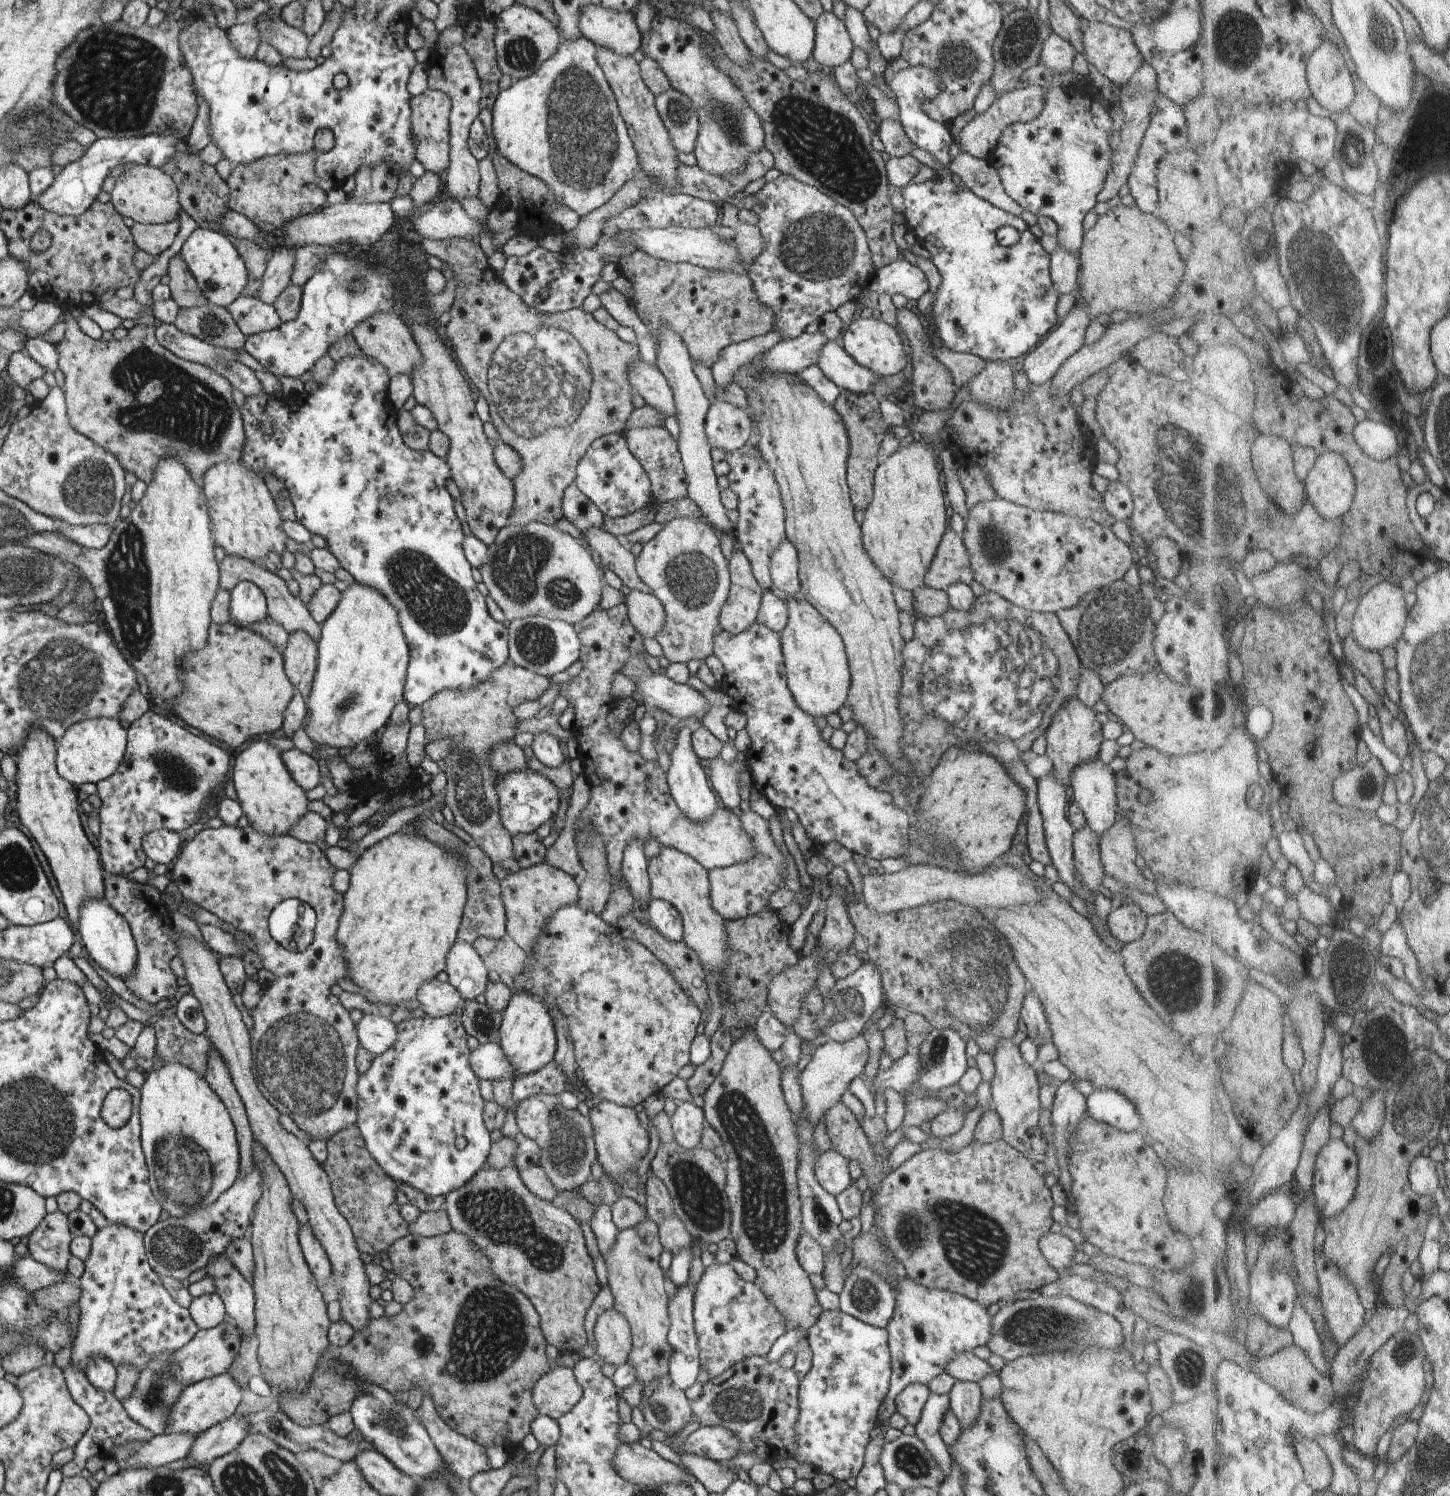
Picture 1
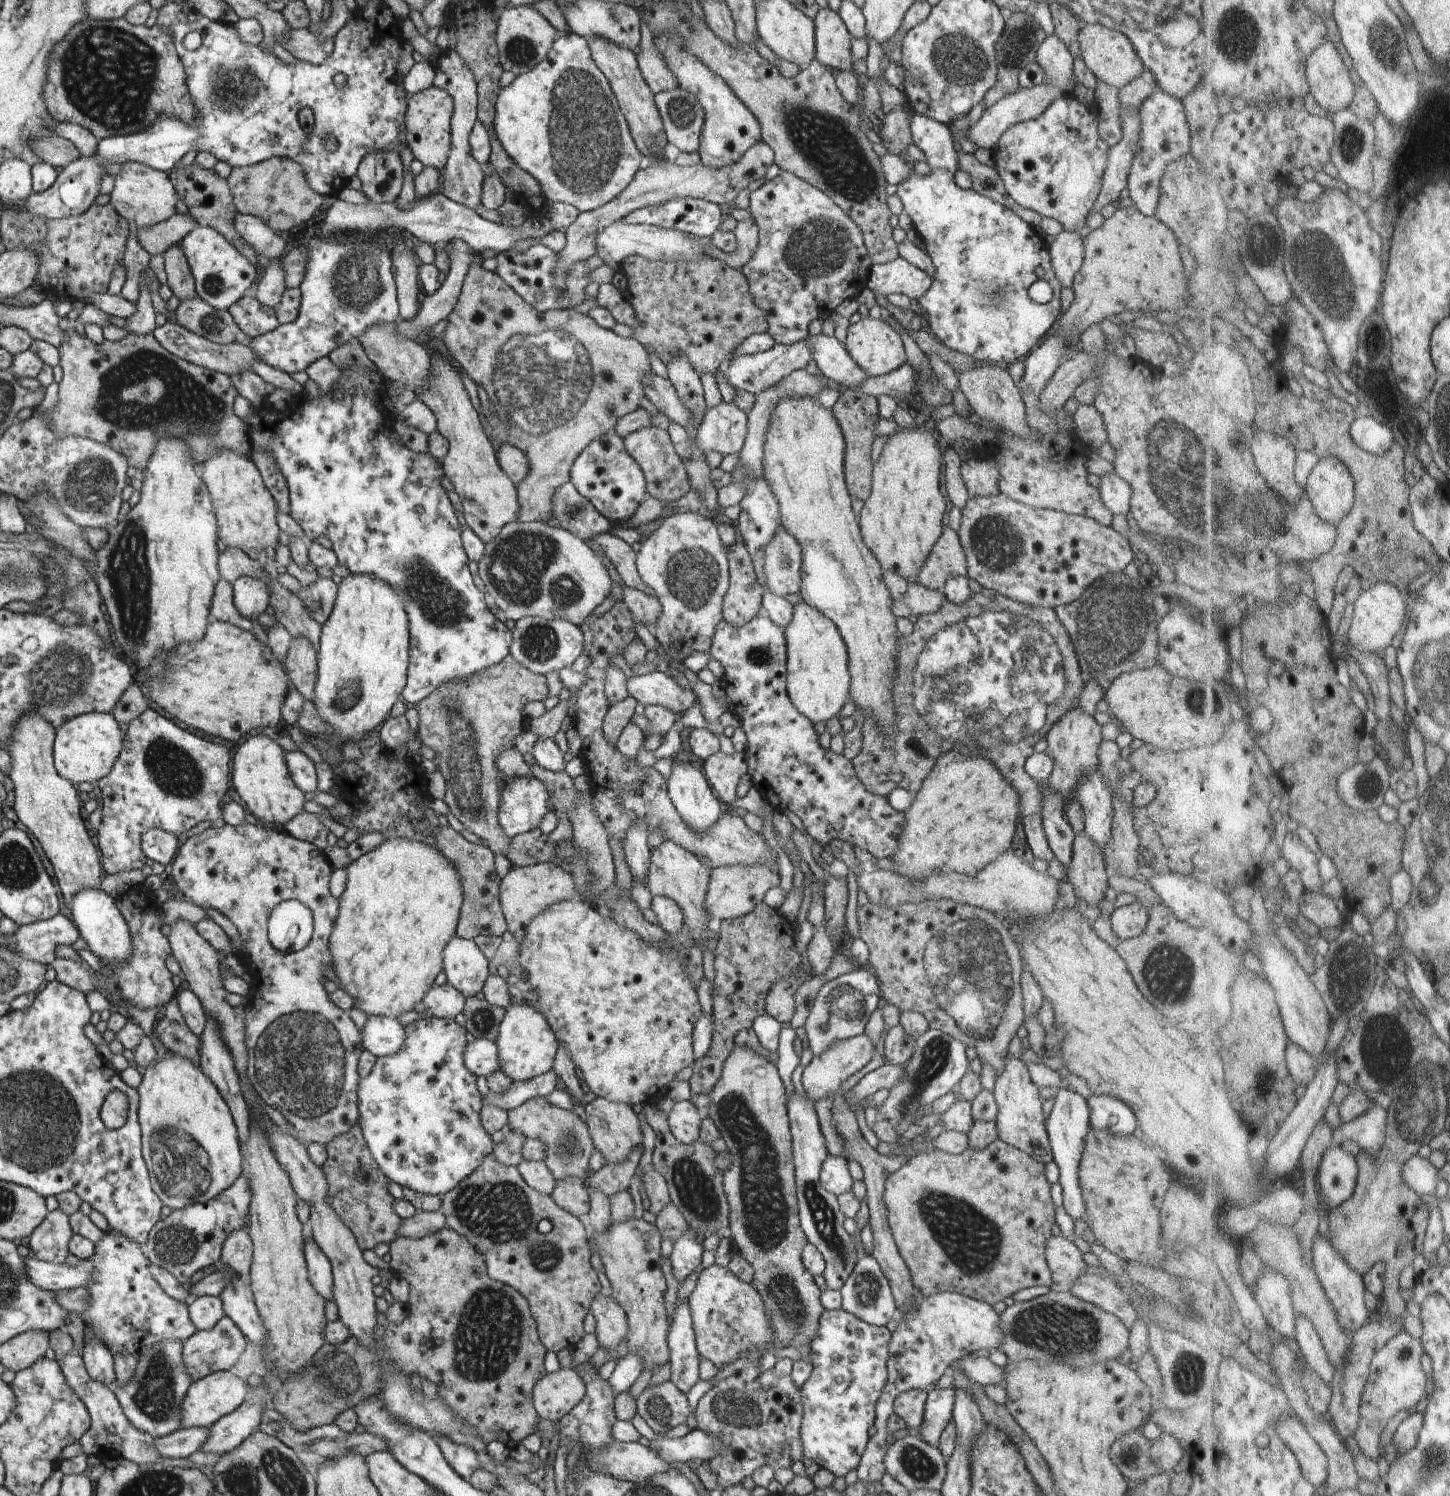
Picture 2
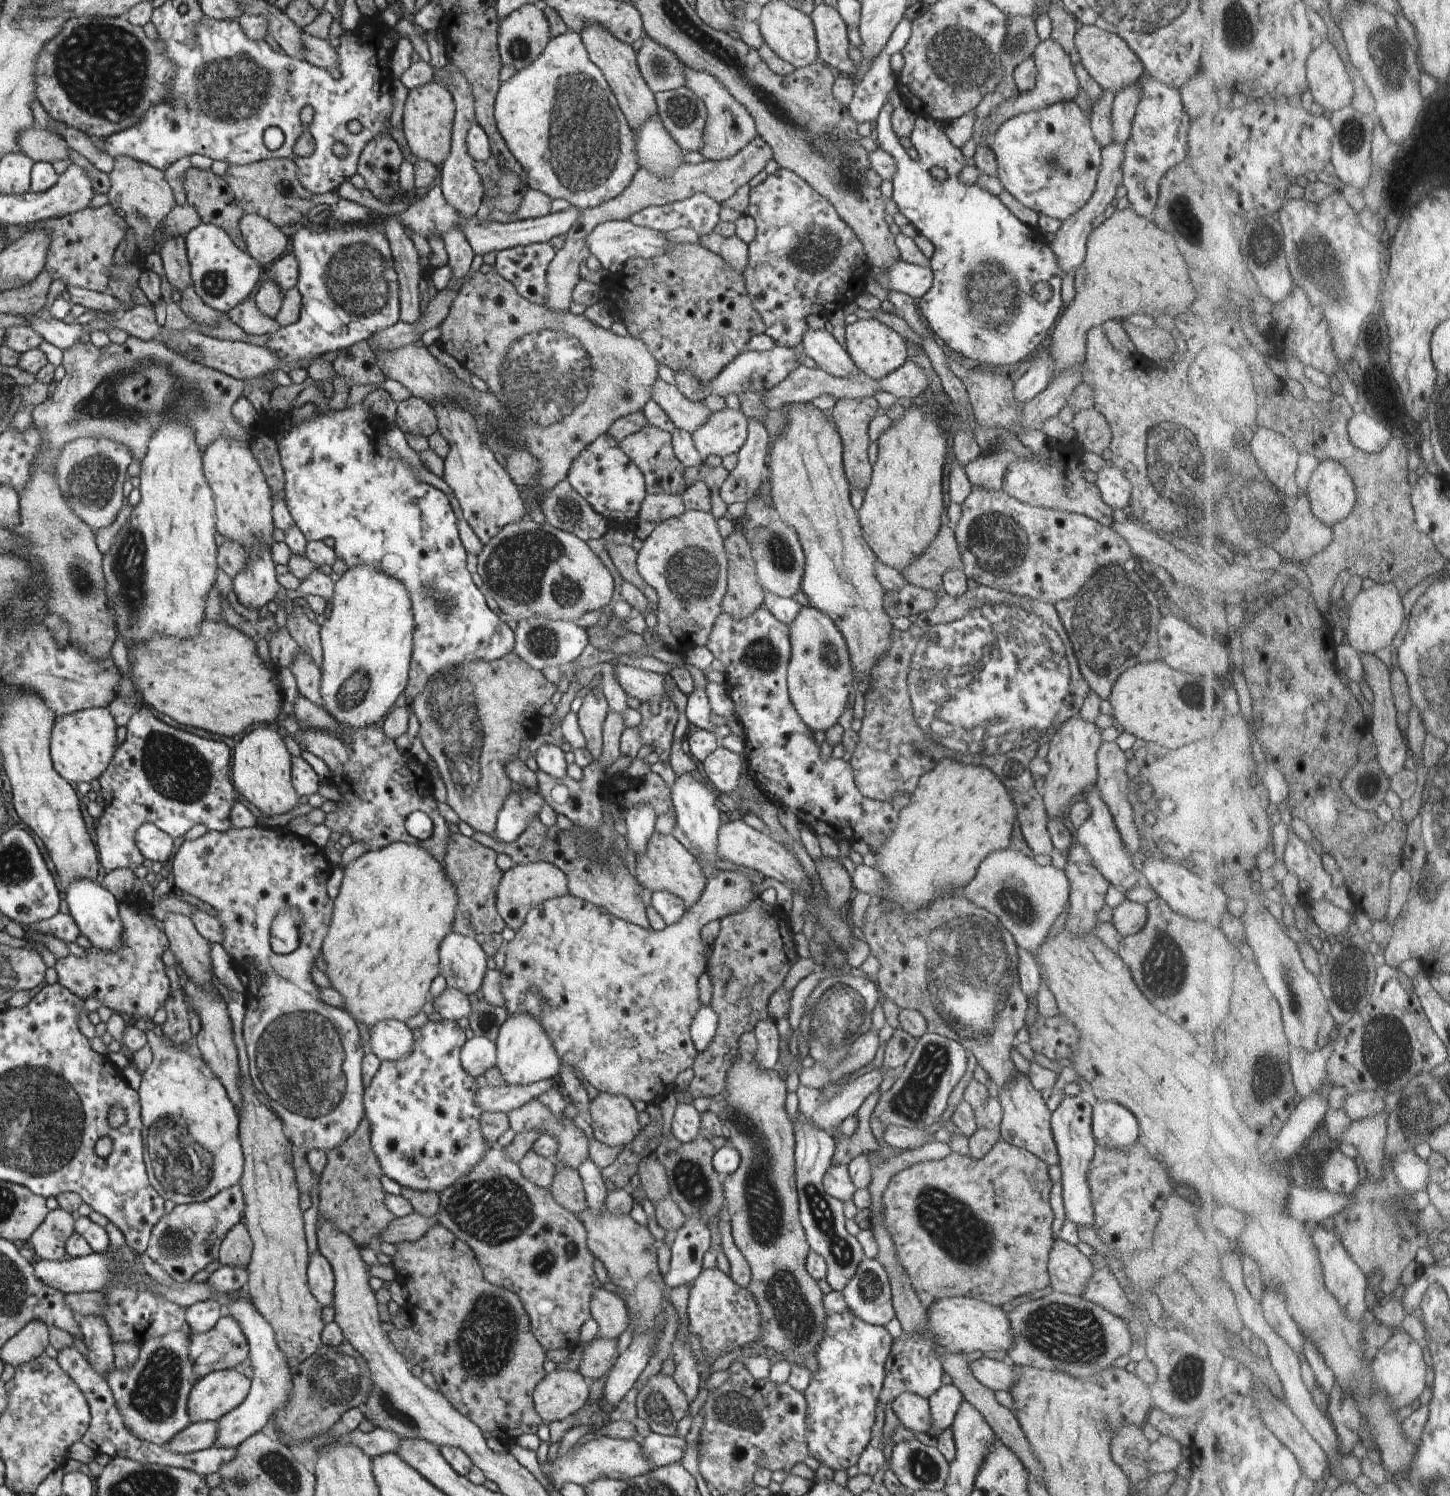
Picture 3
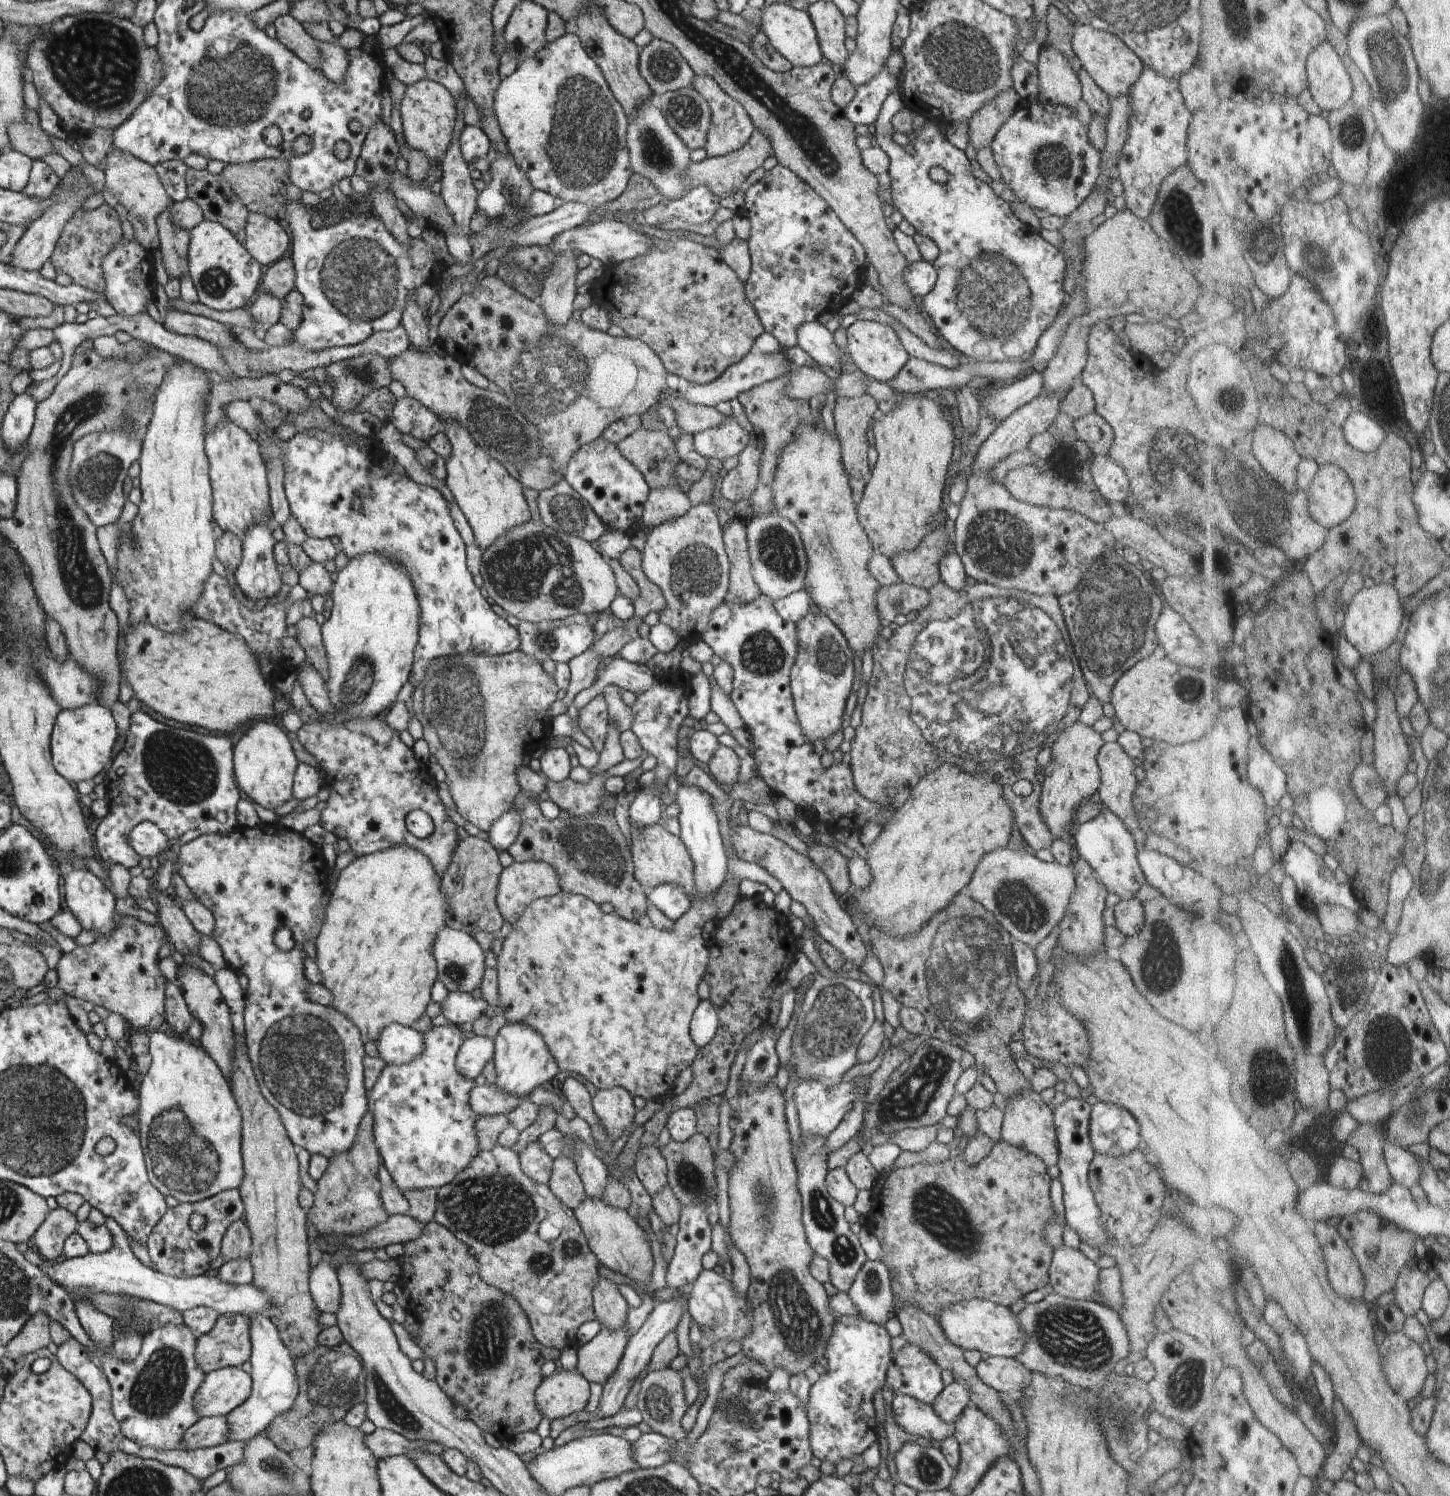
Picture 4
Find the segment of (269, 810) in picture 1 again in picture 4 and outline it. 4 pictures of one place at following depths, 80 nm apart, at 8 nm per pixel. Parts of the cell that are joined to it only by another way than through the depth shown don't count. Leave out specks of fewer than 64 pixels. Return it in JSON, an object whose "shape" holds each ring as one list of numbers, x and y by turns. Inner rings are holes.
{"shape":[[262,720,248,728,236,745,234,769,237,770,237,782,253,804,274,811,293,798,293,782,298,760,284,730,280,730,272,722]]}

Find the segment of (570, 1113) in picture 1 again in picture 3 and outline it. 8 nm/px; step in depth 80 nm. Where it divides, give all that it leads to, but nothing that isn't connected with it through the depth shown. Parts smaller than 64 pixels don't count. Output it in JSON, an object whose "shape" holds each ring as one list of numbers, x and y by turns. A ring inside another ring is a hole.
{"shape":[[536,1098,526,1104,523,1104,521,1107,507,1112,507,1117,509,1118,509,1128,514,1130,515,1133,539,1131,540,1133,546,1133,556,1139,557,1151,555,1158,552,1158,552,1162,554,1162,555,1166,558,1164,562,1167,577,1170,577,1168,589,1158,589,1139,586,1137,586,1134,576,1126,574,1120,566,1117,564,1112,562,1113,562,1117,560,1118,555,1116,540,1099]]}

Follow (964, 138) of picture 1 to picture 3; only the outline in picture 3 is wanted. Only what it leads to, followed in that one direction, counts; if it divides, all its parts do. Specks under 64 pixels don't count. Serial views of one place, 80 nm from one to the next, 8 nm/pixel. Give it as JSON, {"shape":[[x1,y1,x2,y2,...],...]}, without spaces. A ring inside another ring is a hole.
{"shape":[[1048,38,1044,42,1039,42,1035,49,1034,61,1038,68,1038,76,1036,78,1036,86,1030,92,1024,92,1018,96,1006,99,1004,103,998,105,993,113,987,118,987,130,990,138,994,137,997,130,1007,121,1024,112,1036,112,1040,109,1048,109,1052,104,1058,102,1072,102,1075,100,1080,89,1078,78,1076,77,1073,64,1064,52,1062,46,1055,42,1054,39]]}

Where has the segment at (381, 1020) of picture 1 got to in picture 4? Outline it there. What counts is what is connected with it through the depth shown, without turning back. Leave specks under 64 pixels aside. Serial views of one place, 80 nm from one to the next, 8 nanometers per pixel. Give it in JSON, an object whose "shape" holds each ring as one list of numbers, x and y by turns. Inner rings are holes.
{"shape":[[390,1024,382,1028,376,1048,385,1064,410,1064,424,1050,424,1036,410,1027]]}

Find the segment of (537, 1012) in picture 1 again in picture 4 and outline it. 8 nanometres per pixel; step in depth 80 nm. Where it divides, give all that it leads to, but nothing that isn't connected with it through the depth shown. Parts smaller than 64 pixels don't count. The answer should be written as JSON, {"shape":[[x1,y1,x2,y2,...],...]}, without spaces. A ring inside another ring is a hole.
{"shape":[[507,1023,498,1032,495,1039,493,1042,493,1062,496,1074,494,1088,496,1090,522,1099,537,1087,541,1087,544,1082,555,1081,556,1075,560,1072,558,1064,550,1056,542,1036,532,1030,530,1026,522,1023]]}

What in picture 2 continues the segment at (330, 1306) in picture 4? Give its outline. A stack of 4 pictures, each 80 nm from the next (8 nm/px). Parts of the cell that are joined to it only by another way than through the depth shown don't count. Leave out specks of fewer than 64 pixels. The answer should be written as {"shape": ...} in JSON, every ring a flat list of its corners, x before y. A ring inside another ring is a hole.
{"shape":[[306,1239,305,1244,306,1262,308,1262,308,1274,310,1280,314,1280,314,1288,330,1298,330,1288,332,1288,332,1268,326,1255,320,1250,314,1239]]}

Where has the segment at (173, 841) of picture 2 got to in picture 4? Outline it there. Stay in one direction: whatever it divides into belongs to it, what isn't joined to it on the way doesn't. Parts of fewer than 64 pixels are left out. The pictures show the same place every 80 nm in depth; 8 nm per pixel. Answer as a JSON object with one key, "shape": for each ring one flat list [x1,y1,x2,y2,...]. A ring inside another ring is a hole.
{"shape":[[144,822,127,833,127,846,142,857,163,859,169,855,169,838,156,824]]}

